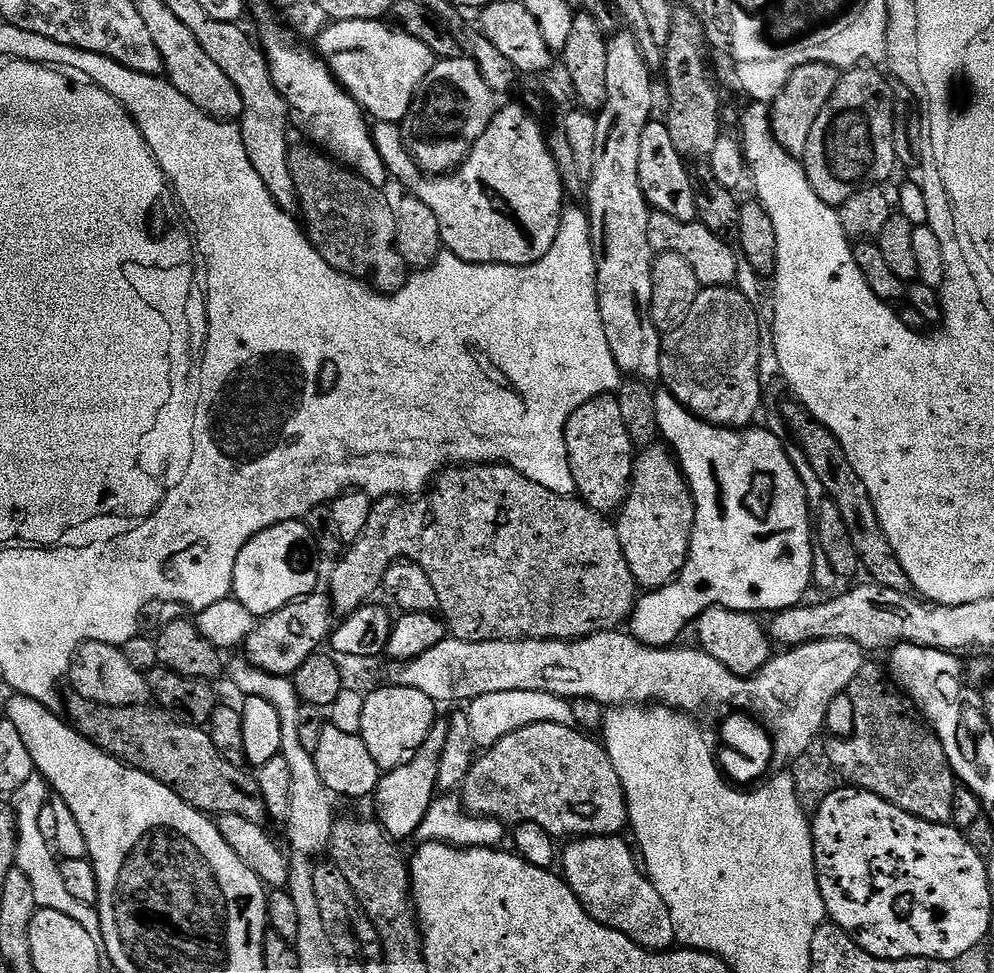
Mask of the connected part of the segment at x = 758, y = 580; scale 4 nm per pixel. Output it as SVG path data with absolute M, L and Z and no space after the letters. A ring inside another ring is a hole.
M667 390L657 391L655 395L654 405L657 406L659 435L662 437L663 443L670 449L672 455L676 457L676 461L680 463L680 468L684 471L684 477L686 477L688 484L692 488L692 497L696 503L696 521L694 522L686 566L680 571L673 584L668 584L664 588L654 588L645 591L637 599L636 607L632 609L630 617L630 625L632 624L630 635L646 648L667 648L675 645L679 641L676 639L683 634L684 627L688 623L689 627L708 608L729 608L735 612L750 612L753 614L761 614L760 612L775 614L784 611L786 608L797 607L807 597L804 595L807 594L808 588L810 590L813 587L814 512L808 505L806 490L803 489L802 479L800 479L795 470L793 457L790 452L784 449L782 442L784 440L764 426L762 428L756 428L757 426L720 428L717 424L707 424L705 420L698 419L694 413L686 410L686 406L682 406L682 402L678 402L678 398L674 398L674 394L670 394Z

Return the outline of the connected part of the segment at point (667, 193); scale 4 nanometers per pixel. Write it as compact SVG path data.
M653 118L649 120L642 130L642 142L638 142L638 182L642 186L642 194L648 199L649 209L670 214L670 218L678 218L678 222L690 222L697 219L696 202L698 188L694 183L693 173L688 172L686 158L678 154L678 146L674 146L674 138L670 138L670 130L663 119Z

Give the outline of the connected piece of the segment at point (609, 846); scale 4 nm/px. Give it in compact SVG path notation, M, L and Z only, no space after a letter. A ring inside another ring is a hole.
M623 835L615 836L582 836L573 839L565 848L562 848L562 860L564 856L564 872L562 878L574 890L578 902L602 926L610 930L618 930L626 934L638 946L642 946L651 952L666 952L676 944L674 934L674 922L670 918L670 910L666 910L666 902L662 902L662 894L649 882L648 877L641 865L638 863L637 853L633 845L624 841Z

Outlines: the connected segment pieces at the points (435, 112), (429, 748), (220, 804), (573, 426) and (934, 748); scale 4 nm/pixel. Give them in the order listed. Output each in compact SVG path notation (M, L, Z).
M463 54L437 59L426 74L410 110L400 124L400 133L408 152L423 172L447 174L456 171L470 154L474 142L486 134L498 111L497 93L490 90L482 70Z
M437 719L426 742L422 742L418 754L414 754L414 758L410 758L406 766L398 766L398 770L381 775L374 793L374 816L384 828L384 833L397 842L403 842L407 836L415 837L418 826L422 826L422 818L426 818L426 810L430 810L438 795L438 762L442 758L442 746L446 746L447 733L447 719Z
M75 694L69 697L66 716L77 732L118 762L134 770L142 770L142 774L150 774L150 778L172 788L174 794L178 794L178 798L182 798L190 807L216 818L239 814L259 824L269 819L255 775L226 762L226 758L218 754L218 746L214 746L204 728L183 724L159 706L139 704L119 708L102 706Z
M615 395L590 398L566 422L564 431L570 474L574 474L575 495L595 512L619 513L632 484L634 447L622 422L621 407Z
M865 662L862 670L858 670L854 682L850 682L846 695L850 702L854 702L854 730L851 736L827 741L827 763L832 766L841 781L870 794L878 794L878 798L898 806L898 810L906 810L906 814L914 814L931 824L949 823L958 781L946 758L946 750L942 750L942 742L928 727L917 705L896 687L889 673L881 665L880 668L872 662Z

